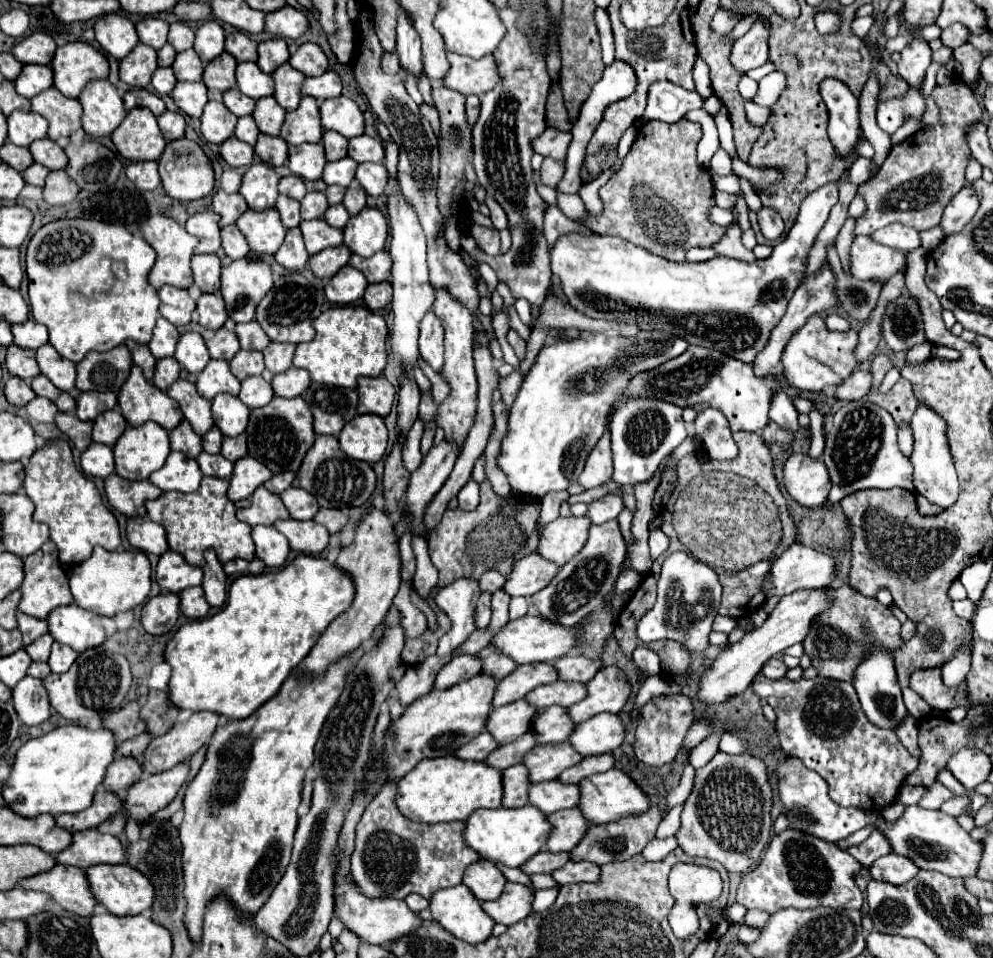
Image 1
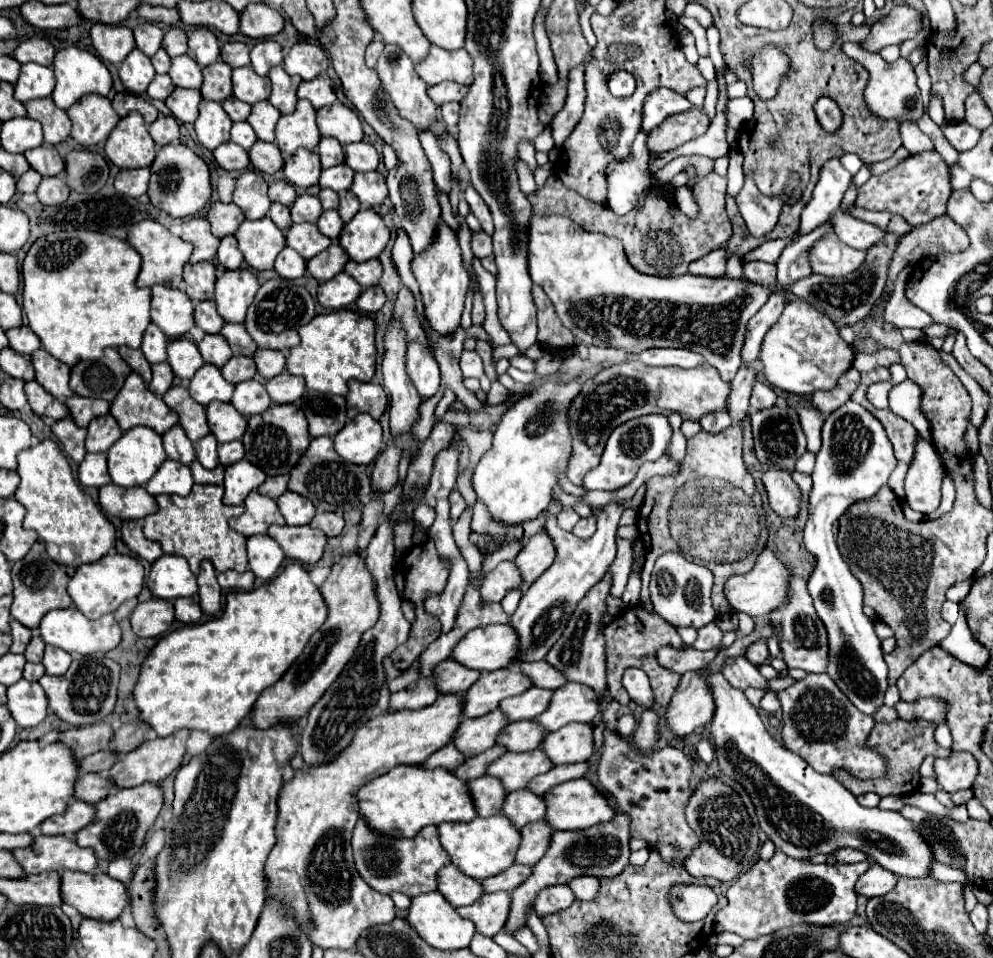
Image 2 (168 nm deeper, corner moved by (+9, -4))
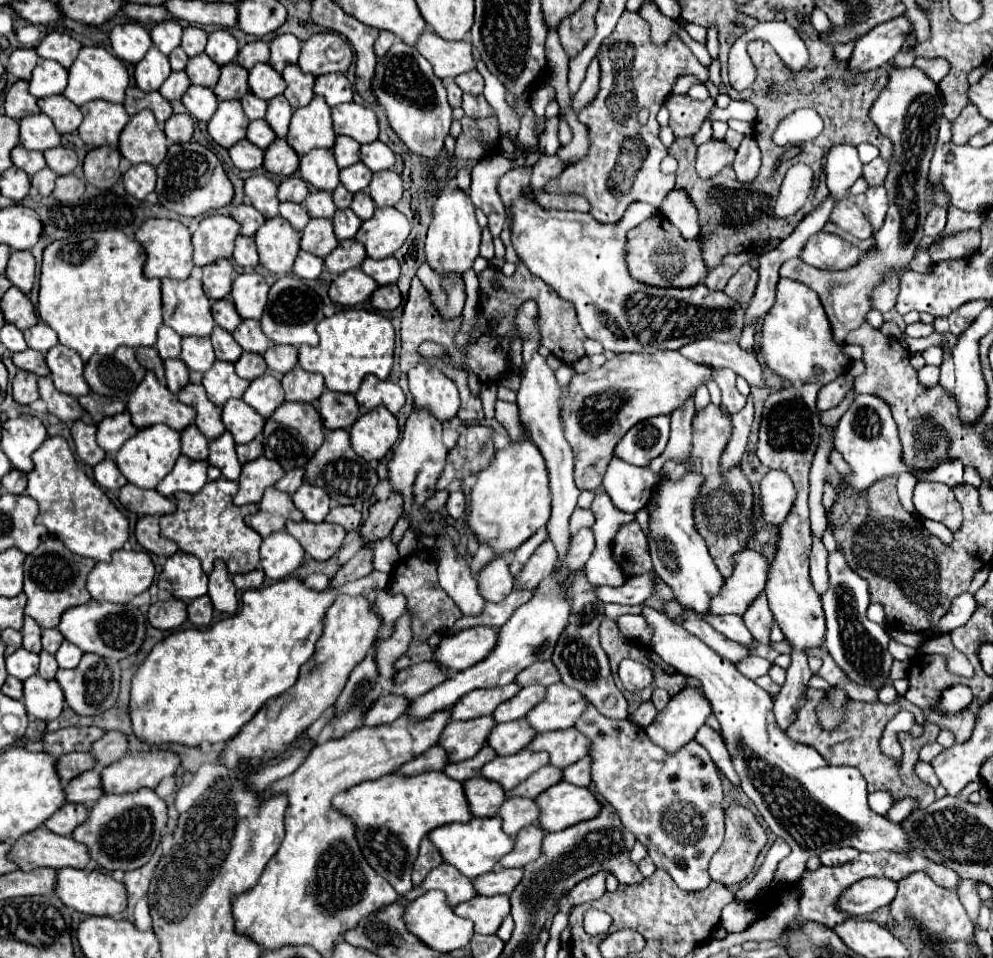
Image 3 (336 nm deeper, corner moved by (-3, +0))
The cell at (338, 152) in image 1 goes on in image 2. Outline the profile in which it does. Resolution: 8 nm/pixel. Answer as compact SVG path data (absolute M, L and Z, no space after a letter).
M322 137L320 139L320 143L318 143L318 155L320 155L320 161L322 161L324 169L344 163L342 145L340 145L340 141L334 141L332 137Z

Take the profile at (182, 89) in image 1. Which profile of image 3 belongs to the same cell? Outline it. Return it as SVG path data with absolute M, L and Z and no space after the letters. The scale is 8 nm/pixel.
M190 85L188 93L182 97L182 103L196 121L210 121L218 109L218 99L208 87Z

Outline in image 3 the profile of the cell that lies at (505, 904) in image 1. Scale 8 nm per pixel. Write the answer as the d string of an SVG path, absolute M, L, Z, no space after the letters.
M494 895L494 897L474 897L466 903L454 907L458 917L470 919L474 923L474 931L480 935L494 935L500 927L502 917L510 913L508 895Z

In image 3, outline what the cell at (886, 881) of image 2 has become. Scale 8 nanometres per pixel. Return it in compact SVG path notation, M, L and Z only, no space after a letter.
M884 877L860 879L844 889L836 901L836 909L850 917L868 915L880 907L888 907L896 895L896 883Z

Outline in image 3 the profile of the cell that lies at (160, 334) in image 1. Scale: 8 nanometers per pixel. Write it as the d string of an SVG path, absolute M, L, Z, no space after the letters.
M162 325L158 331L158 341L156 341L156 349L160 351L160 357L162 359L178 357L180 355L180 341L182 341L180 335L176 335L172 329Z

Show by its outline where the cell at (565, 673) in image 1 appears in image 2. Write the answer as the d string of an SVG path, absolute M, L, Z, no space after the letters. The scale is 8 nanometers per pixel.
M534 661L534 663L520 663L520 671L526 673L534 685L542 687L542 689L558 689L562 687L568 679L552 665L548 665L548 661Z

